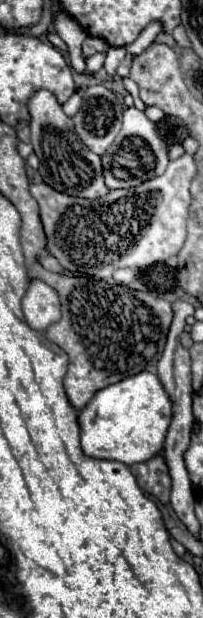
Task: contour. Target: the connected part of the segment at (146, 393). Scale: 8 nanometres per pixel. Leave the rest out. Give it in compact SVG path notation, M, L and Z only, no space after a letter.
M139 372L99 390L79 412L81 448L89 458L139 464L163 450L167 428L173 418L173 402L153 372Z

